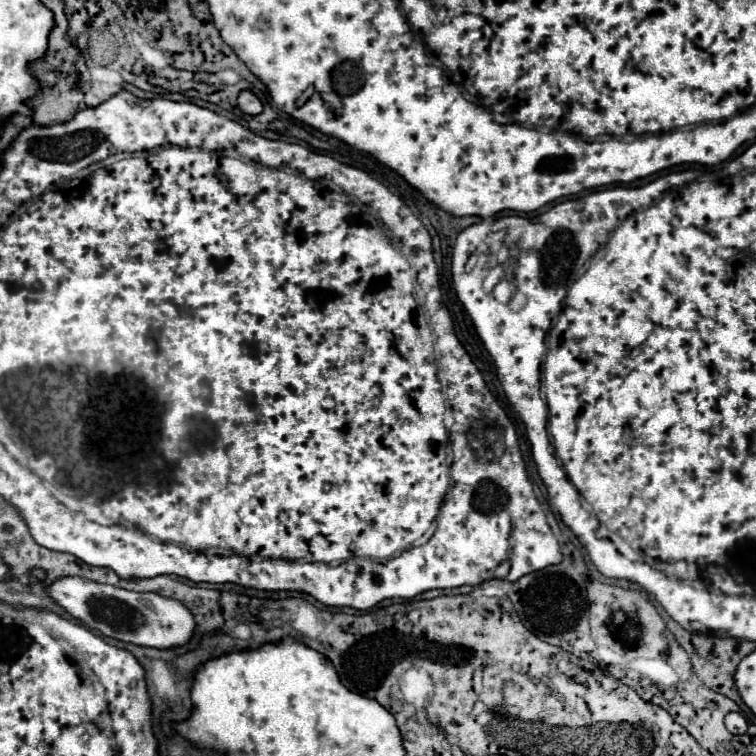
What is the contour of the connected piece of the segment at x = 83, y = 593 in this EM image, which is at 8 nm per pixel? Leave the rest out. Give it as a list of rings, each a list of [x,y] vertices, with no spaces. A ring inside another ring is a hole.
[[[61,577],[49,585],[49,597],[73,617],[81,619],[89,629],[97,629],[105,637],[141,647],[175,649],[189,643],[195,633],[193,613],[181,601],[163,597],[159,593],[135,593],[81,577]]]

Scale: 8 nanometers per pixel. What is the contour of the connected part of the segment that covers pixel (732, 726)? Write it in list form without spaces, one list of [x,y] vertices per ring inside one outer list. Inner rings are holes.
[[[727,713],[725,717],[725,727],[733,735],[743,735],[747,731],[747,721],[739,713]]]

